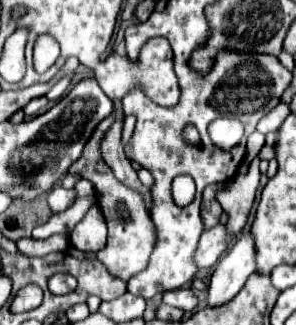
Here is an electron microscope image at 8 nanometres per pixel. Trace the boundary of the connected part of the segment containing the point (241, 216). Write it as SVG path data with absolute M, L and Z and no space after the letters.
M255 157L247 175L233 177L227 191L217 191L217 201L221 201L223 211L229 215L229 229L235 235L243 229L247 221L247 213L254 203L260 177L259 158Z

